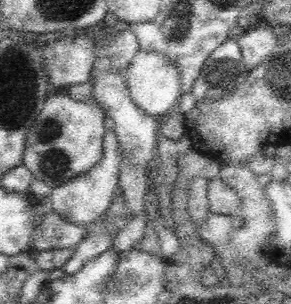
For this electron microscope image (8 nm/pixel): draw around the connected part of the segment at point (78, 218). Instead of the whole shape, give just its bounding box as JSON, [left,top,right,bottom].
[49,130,120,229]

